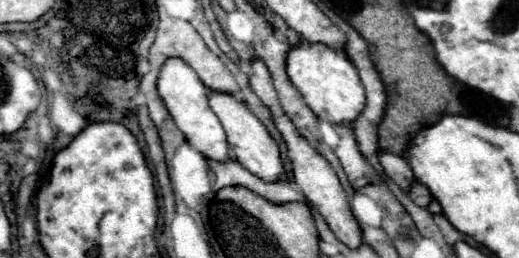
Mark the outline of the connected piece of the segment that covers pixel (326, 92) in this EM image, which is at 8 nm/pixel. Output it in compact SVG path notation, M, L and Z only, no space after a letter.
M300 43L288 53L288 77L298 87L308 107L326 123L350 125L352 119L364 111L364 85L344 51L322 43Z

